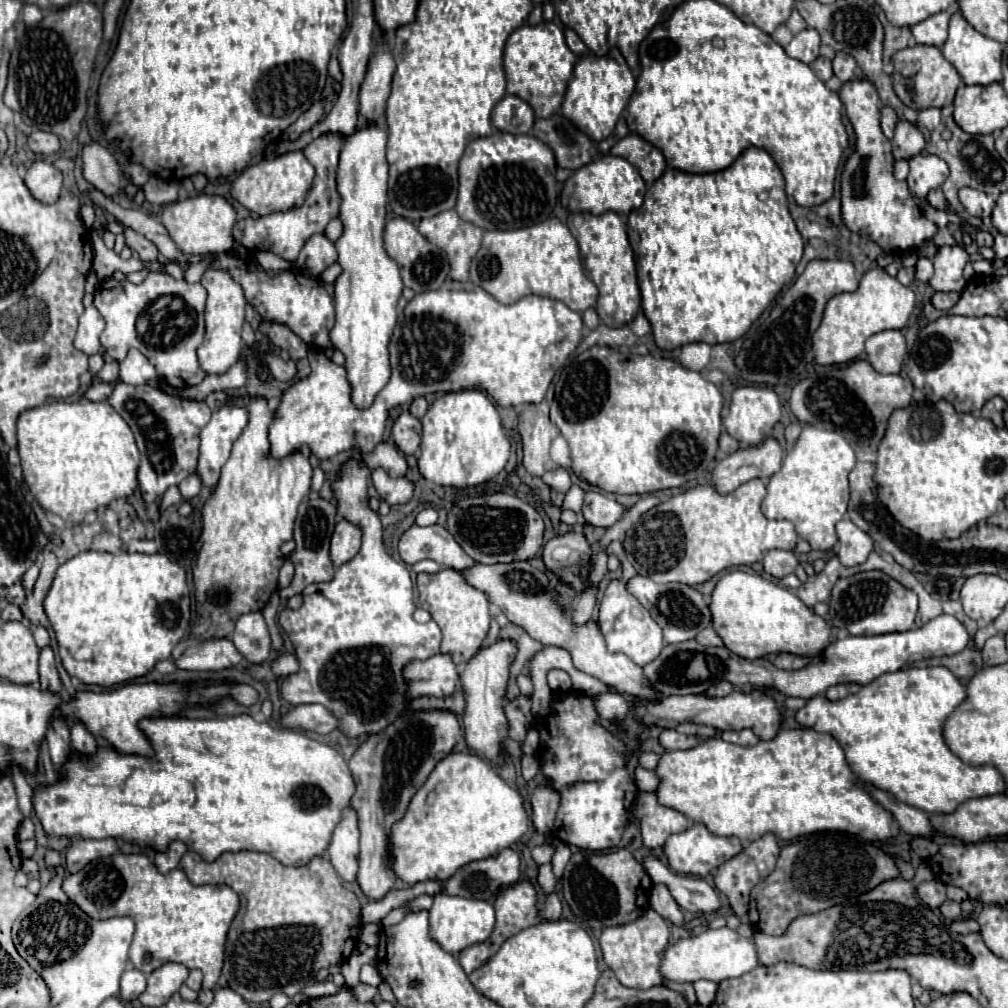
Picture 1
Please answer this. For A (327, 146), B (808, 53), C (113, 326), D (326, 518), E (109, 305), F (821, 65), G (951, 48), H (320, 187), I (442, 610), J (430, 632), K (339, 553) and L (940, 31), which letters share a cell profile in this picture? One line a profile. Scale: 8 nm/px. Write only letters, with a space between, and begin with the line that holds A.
A H
B
C E
D
F
G
I
J
K
L

